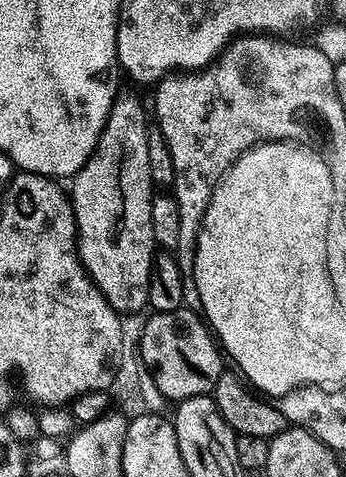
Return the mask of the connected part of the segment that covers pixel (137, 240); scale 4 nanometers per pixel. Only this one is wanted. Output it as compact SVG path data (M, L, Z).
M131 95L116 96L105 129L95 146L89 161L72 176L73 187L69 197L75 215L76 247L79 259L87 275L94 281L95 287L106 301L120 314L133 313L148 304L148 285L157 244L153 237L152 205L155 200L155 186L149 169L148 133L149 117L138 99Z

